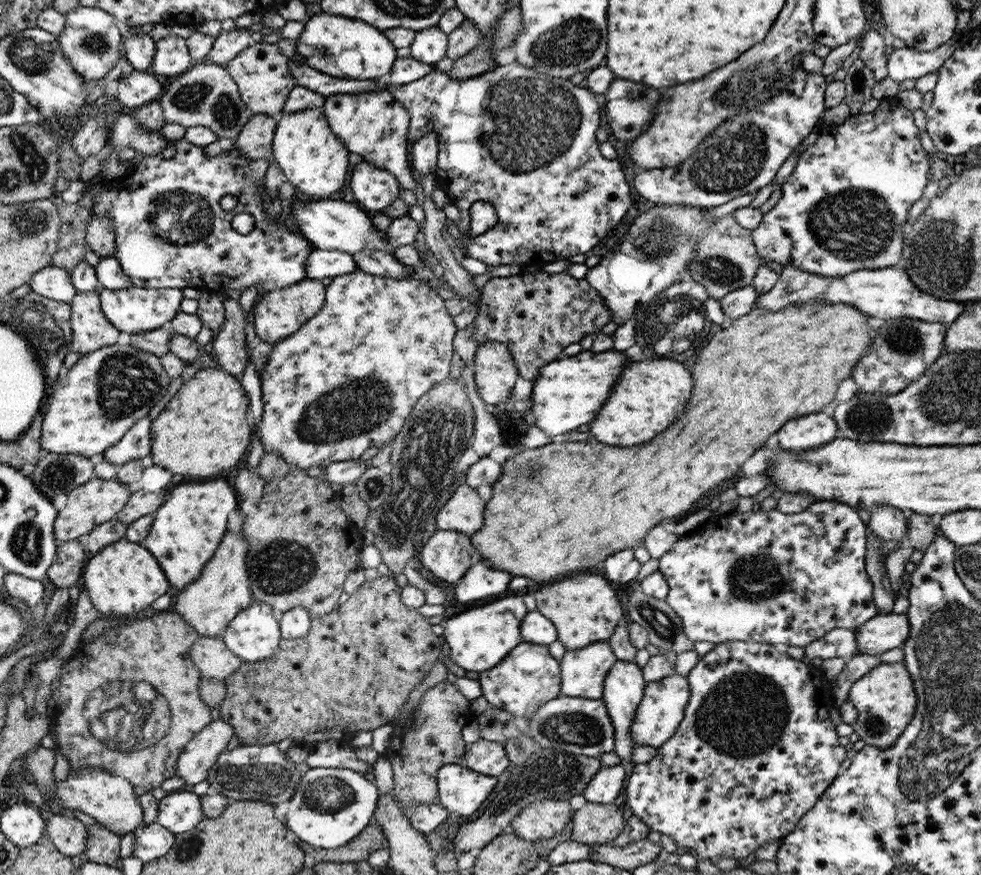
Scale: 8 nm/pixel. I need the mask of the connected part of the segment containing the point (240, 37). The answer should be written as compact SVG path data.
M235 27L233 30L222 30L220 35L215 38L212 50L206 56L205 62L224 66L232 57L250 47L252 43L250 29Z

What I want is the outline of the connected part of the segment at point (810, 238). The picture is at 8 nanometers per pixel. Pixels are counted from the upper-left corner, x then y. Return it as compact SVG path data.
M887 97L880 100L880 105L870 113L850 115L844 124L835 126L830 124L824 134L820 133L818 140L804 150L799 157L798 163L790 174L789 180L782 184L782 198L776 202L776 206L763 215L762 222L758 228L751 231L751 235L759 257L764 261L776 261L784 268L798 268L811 274L824 277L838 277L851 274L856 270L878 270L896 267L902 255L902 244L904 244L904 224L906 216L912 205L922 198L924 188L930 179L930 167L932 157L922 147L919 129L914 124L913 111L902 107L896 97Z

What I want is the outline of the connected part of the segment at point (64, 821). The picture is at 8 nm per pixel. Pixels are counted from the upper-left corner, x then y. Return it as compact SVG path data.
M52 815L46 821L45 832L64 856L84 854L88 830L86 825L75 816Z

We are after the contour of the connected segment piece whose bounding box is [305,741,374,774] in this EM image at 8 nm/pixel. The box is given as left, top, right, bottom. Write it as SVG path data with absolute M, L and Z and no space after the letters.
M337 741L318 743L305 760L307 768L344 768L365 774L374 770L372 764L366 762L355 754L355 749L344 746L341 748Z

